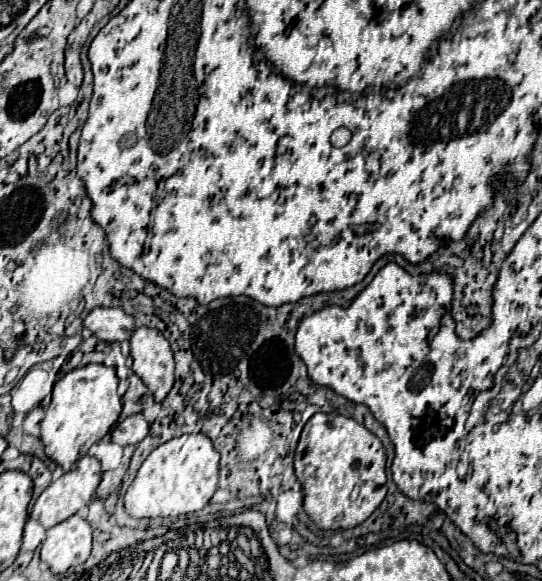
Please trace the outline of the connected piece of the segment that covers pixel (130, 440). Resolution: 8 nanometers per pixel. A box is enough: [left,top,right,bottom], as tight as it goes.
[112,413,150,447]

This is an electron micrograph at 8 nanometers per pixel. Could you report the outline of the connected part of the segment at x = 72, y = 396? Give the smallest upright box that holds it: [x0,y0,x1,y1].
[40,365,122,471]

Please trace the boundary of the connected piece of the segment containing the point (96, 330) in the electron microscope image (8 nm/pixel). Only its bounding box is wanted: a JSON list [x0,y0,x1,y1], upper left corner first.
[84,307,136,343]

